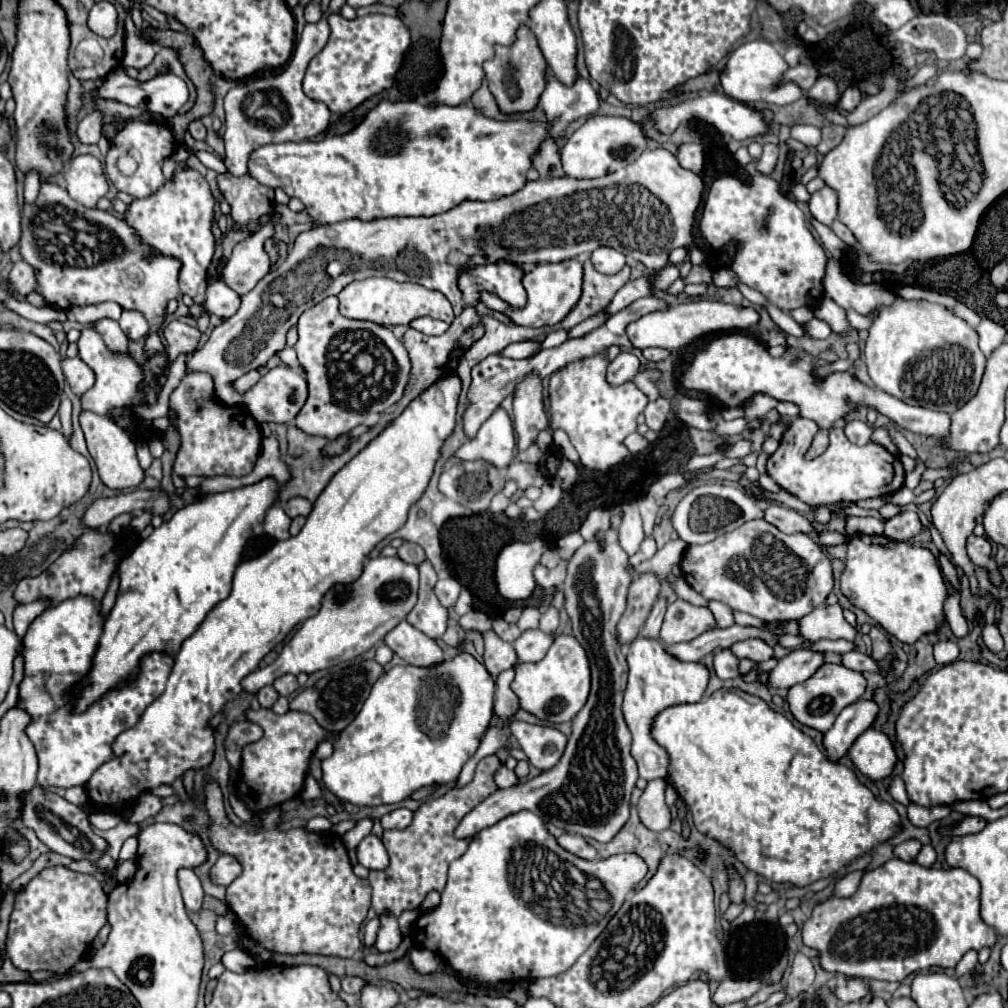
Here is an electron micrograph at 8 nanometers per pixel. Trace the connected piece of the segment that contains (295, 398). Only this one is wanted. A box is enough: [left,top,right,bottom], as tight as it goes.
[243,366,307,424]

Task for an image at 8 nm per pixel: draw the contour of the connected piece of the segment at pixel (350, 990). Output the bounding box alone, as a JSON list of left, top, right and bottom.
[341,976,365,994]

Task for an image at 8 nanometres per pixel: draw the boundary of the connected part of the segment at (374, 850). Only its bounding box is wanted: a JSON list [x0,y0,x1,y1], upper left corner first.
[357,834,389,870]

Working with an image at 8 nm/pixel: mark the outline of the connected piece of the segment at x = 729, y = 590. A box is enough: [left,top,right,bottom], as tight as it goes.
[681,520,835,622]

